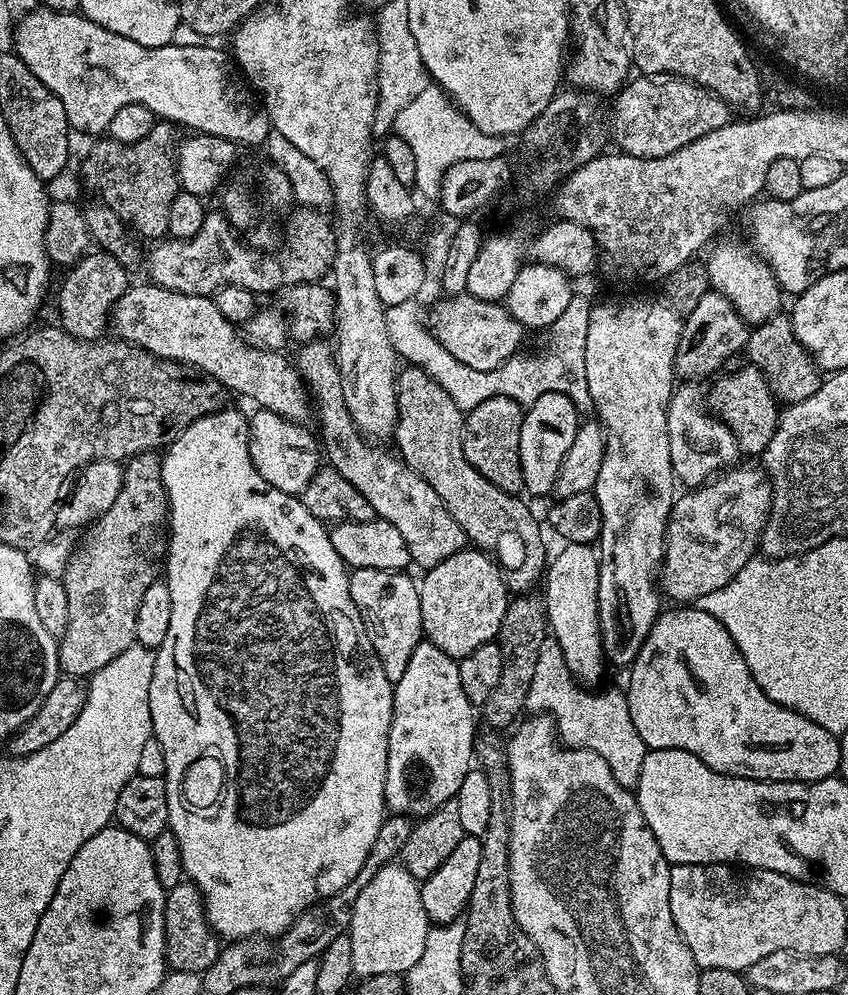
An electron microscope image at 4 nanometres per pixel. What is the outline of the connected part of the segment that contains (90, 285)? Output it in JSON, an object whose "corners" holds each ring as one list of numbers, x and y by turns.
{"corners":[[92,250,81,256,65,272,68,273,60,284,59,327,79,340,99,341,107,333,104,331,109,331,112,307,130,286,129,269,120,264,118,258,114,258,109,252]]}

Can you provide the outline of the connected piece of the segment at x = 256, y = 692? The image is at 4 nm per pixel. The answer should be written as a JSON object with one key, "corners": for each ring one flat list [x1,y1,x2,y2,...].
{"corners":[[221,410,198,418,187,430,167,445,160,462,160,481,164,484,164,493,168,496,168,520,170,531,168,538,168,555,166,557,166,583,170,590,170,630,166,630,166,638,159,648,155,649,156,661,154,674,150,682,150,718,152,719,152,735,162,746,162,754,166,754,166,770,164,771,164,785,168,799,168,828,178,838,178,846,182,850,182,866,184,875,195,884,204,895,204,909,208,915,208,924,217,936,225,941,246,940,249,938,278,938,295,922,308,908,327,901,342,886,346,886,362,870,374,842,378,838,378,830,386,819,386,805,384,803,384,787,386,786,386,762,388,761,388,722,390,719,390,691,393,684,386,678,386,670,382,670,382,662,370,644,367,637,366,626,359,614,358,606,351,600,349,582,349,569,344,560,334,550,328,537,329,529,325,521,314,518,310,510,300,501,299,496,291,496,266,482,262,474,254,466,250,458,248,445,249,417,240,412]]}

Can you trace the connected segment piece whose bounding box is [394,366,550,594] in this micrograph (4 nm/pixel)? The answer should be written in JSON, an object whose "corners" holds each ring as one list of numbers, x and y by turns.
{"corners":[[401,367,396,387,398,419,394,448,400,459,434,486,434,494,442,498,450,518,462,526,465,537,481,552,494,557,504,573,509,593,531,593,535,589,532,587,541,583,550,560,535,514,520,501,519,495,504,492,470,466,464,457,465,413,430,374,418,367]]}

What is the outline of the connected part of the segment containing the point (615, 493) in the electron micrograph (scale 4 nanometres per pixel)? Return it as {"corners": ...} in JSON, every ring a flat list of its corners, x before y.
{"corners":[[604,300,601,304,593,303,586,333,586,379,595,419,604,430,604,457,602,470,598,470,594,495,600,511,598,604,601,640,609,665,631,665,662,611,657,580,660,564,664,561,664,532,678,496,678,481,670,462,670,438,666,434,666,410,676,376,674,358,680,341,682,318,667,302,657,300]]}

